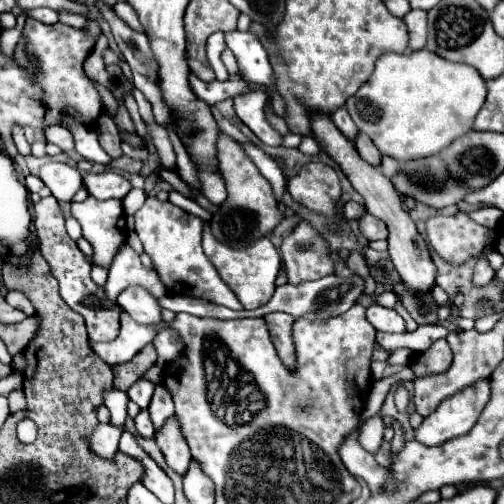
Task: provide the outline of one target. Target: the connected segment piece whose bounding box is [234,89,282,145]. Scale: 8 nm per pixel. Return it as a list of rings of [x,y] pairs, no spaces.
[[[254,89],[254,91],[248,91],[244,95],[236,95],[234,97],[234,111],[240,117],[240,121],[244,125],[248,125],[252,129],[252,133],[262,143],[280,145],[282,137],[266,121],[264,111],[262,111],[264,105],[266,105],[266,93],[262,93],[262,89]]]

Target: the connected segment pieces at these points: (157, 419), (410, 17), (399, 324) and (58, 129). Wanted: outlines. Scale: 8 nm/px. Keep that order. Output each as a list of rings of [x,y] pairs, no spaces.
[[[162,383],[156,385],[156,391],[154,391],[154,397],[152,397],[152,403],[150,403],[148,411],[150,411],[150,419],[152,419],[156,429],[160,429],[164,425],[164,421],[174,415],[172,395],[168,393],[168,389],[164,389]]]
[[[410,11],[404,17],[404,23],[408,27],[408,49],[410,51],[420,51],[424,49],[426,43],[426,11]]]
[[[370,305],[366,309],[366,317],[368,317],[368,323],[376,331],[386,331],[386,333],[404,333],[406,331],[406,321],[394,309],[386,309],[386,307],[380,307],[380,305]]]
[[[52,126],[45,131],[47,142],[56,144],[62,151],[69,151],[74,148],[72,134],[61,126]]]

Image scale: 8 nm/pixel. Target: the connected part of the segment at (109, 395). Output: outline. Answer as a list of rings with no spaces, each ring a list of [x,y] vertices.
[[[110,389],[104,393],[104,405],[110,409],[110,423],[112,425],[124,425],[128,401],[130,401],[130,397],[124,391]]]

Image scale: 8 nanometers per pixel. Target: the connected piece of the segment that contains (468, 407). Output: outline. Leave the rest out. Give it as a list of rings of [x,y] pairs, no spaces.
[[[480,379],[460,393],[444,399],[432,415],[416,429],[416,441],[424,445],[440,445],[452,437],[466,435],[478,421],[490,397],[490,379]]]

